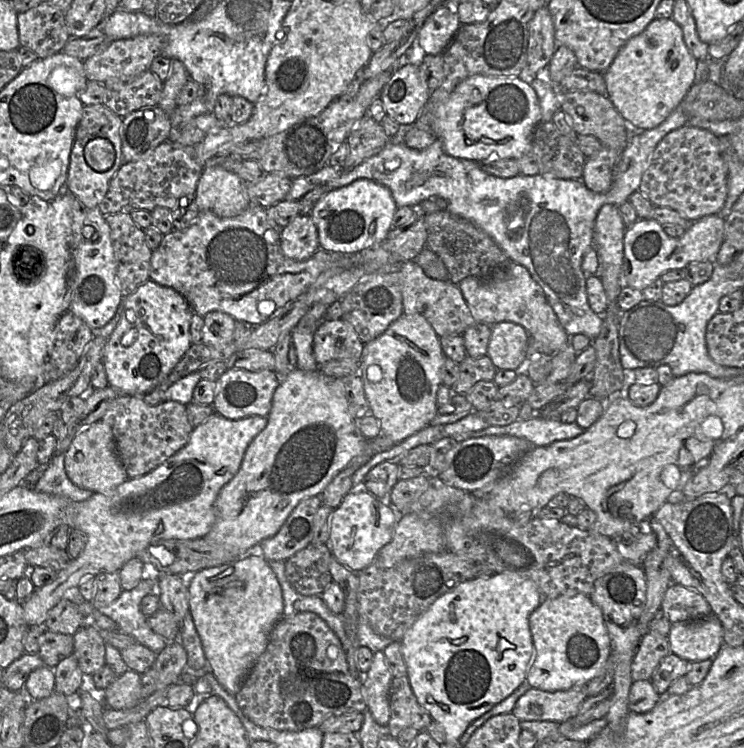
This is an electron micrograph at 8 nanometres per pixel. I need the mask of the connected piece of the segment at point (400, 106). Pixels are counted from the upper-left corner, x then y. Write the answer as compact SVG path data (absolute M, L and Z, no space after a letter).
M406 64L395 71L379 98L387 116L400 125L413 125L430 98L430 89L418 64Z

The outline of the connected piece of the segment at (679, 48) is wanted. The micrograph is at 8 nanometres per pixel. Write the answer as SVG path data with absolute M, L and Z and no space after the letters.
M655 18L643 32L626 42L609 68L603 72L607 96L625 122L634 131L653 129L660 125L678 107L693 86L697 66L698 60L688 50L681 27L673 18Z

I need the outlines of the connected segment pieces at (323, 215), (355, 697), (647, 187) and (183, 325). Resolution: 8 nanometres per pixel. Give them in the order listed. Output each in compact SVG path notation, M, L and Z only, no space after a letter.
M358 179L331 189L313 206L310 216L317 227L320 249L347 254L380 245L392 229L397 208L386 186L369 179Z
M300 612L276 623L266 649L251 668L235 699L254 724L281 731L318 727L329 716L364 713L368 709L363 679L350 673L339 638L313 612Z
M684 125L669 132L657 145L650 165L642 175L639 191L657 207L668 207L689 221L718 214L727 197L727 165L721 155L719 139L706 129Z
M149 279L141 284L132 294L123 297L123 309L120 315L119 322L107 340L104 350L103 362L107 374L109 386L123 391L132 396L144 396L151 392L161 384L164 379L169 375L172 369L176 366L179 360L183 357L185 352L192 345L190 324L193 316L193 310L186 299L175 289L167 286L160 285L153 280Z

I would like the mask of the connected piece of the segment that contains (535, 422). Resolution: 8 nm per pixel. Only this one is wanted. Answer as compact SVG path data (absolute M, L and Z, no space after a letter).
M534 415L526 421L515 421L503 426L489 426L471 432L471 438L483 436L515 436L528 440L533 446L546 446L555 441L575 438L585 429L577 423L563 423L559 419L544 419Z

